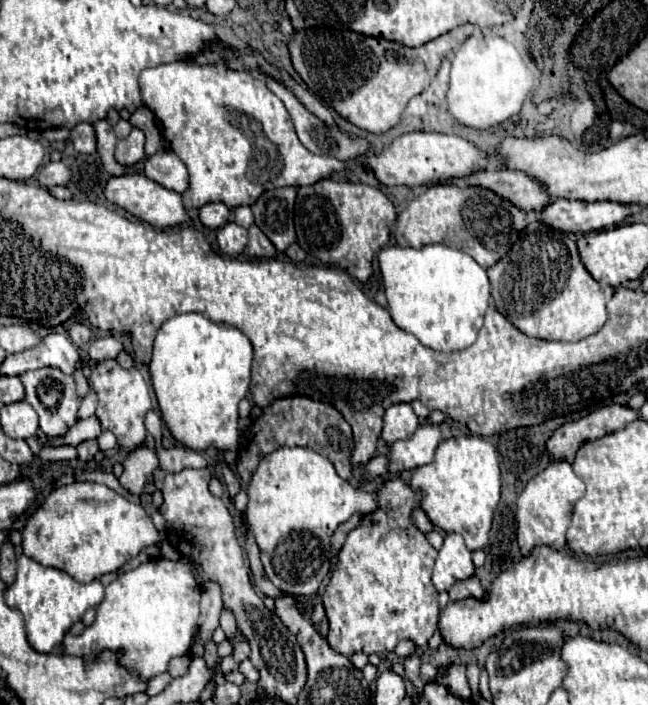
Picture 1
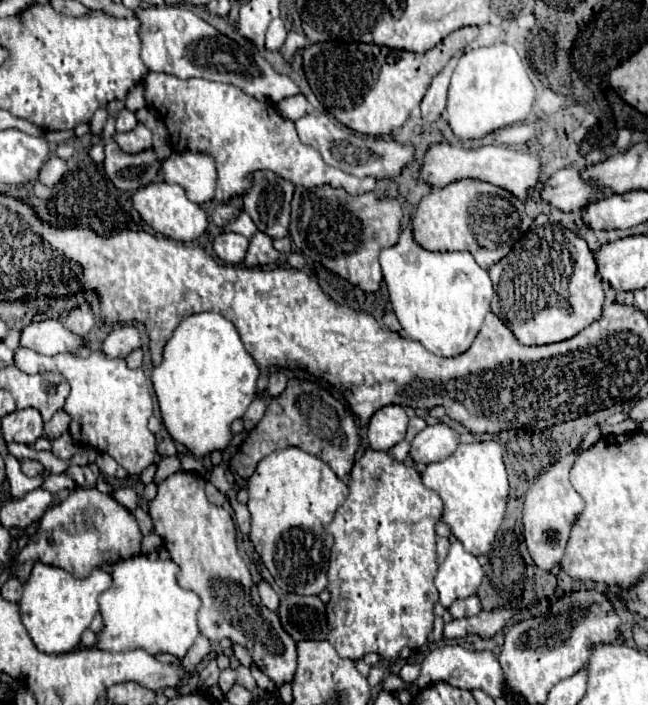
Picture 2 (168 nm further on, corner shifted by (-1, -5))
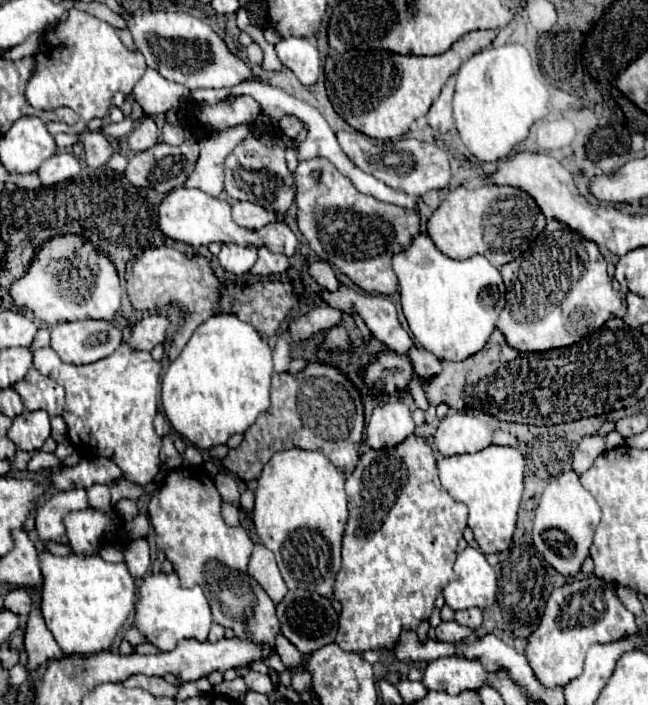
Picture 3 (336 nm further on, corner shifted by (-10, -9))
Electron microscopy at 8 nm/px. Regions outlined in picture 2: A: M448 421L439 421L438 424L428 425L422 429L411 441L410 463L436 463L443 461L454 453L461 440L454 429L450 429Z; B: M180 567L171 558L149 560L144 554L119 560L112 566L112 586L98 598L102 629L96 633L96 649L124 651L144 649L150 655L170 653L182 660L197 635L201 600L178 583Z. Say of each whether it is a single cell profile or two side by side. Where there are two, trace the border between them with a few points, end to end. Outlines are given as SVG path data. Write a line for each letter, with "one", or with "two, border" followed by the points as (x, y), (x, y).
A: one
B: one

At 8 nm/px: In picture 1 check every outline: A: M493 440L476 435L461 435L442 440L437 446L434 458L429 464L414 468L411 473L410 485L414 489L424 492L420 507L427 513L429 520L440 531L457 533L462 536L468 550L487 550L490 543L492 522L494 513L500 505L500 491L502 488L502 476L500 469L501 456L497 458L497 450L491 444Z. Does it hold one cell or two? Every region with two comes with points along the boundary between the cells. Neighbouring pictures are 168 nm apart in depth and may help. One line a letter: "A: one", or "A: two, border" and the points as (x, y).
A: one

